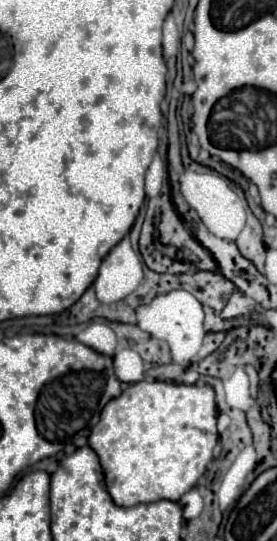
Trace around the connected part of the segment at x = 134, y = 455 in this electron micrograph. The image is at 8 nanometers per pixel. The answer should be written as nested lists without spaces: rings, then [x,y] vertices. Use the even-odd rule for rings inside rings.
[[[139,381],[125,387],[119,397],[107,403],[88,438],[105,469],[109,495],[121,507],[159,499],[179,501],[205,473],[217,441],[213,387],[165,381]]]

